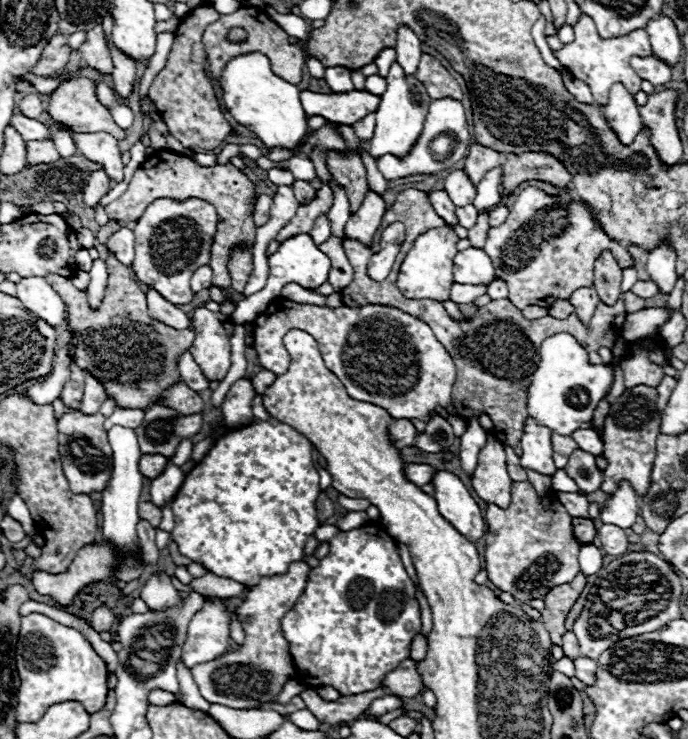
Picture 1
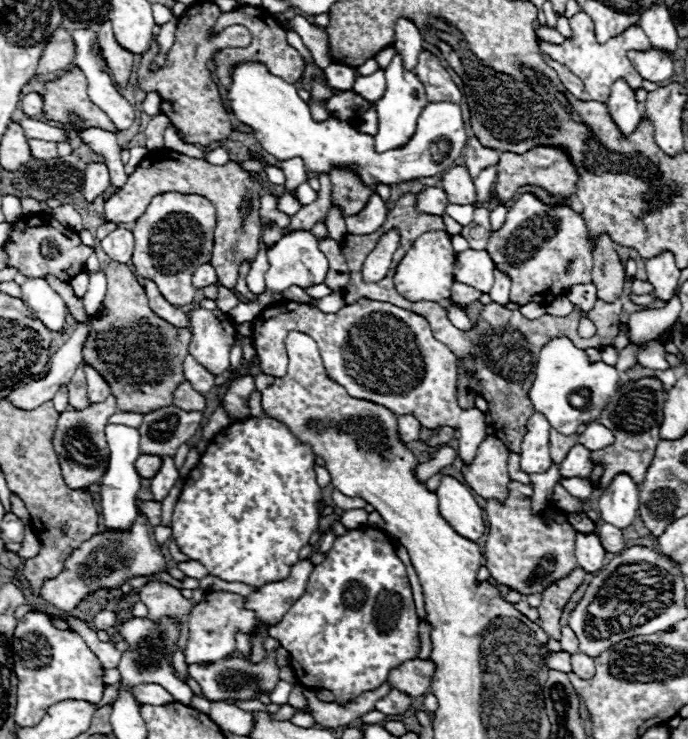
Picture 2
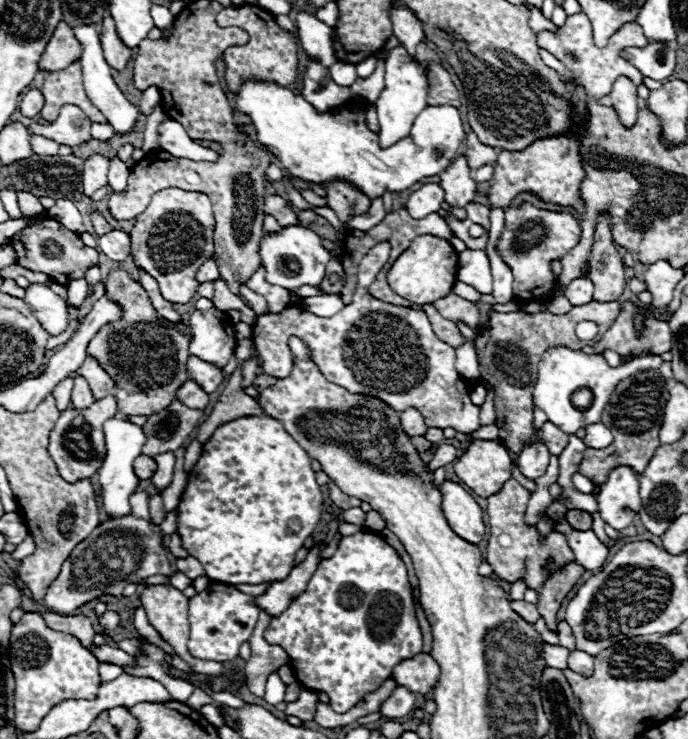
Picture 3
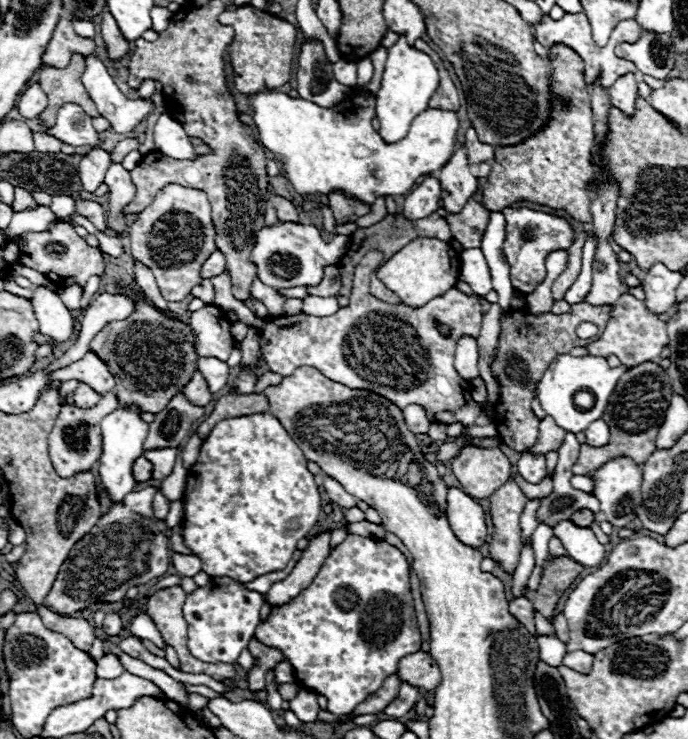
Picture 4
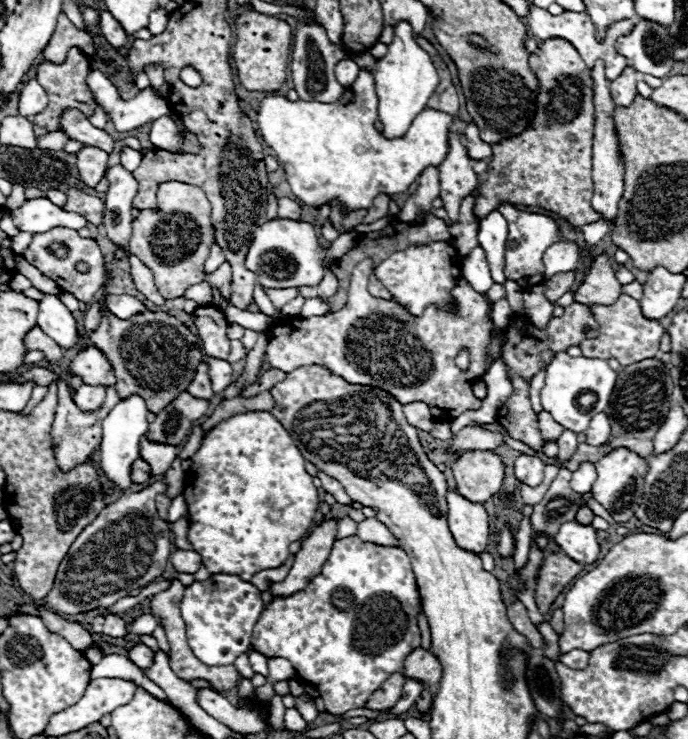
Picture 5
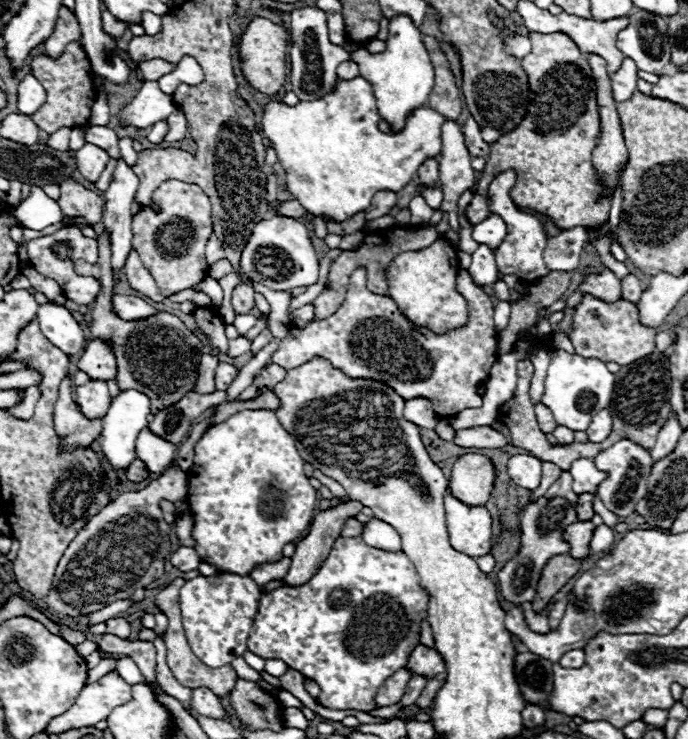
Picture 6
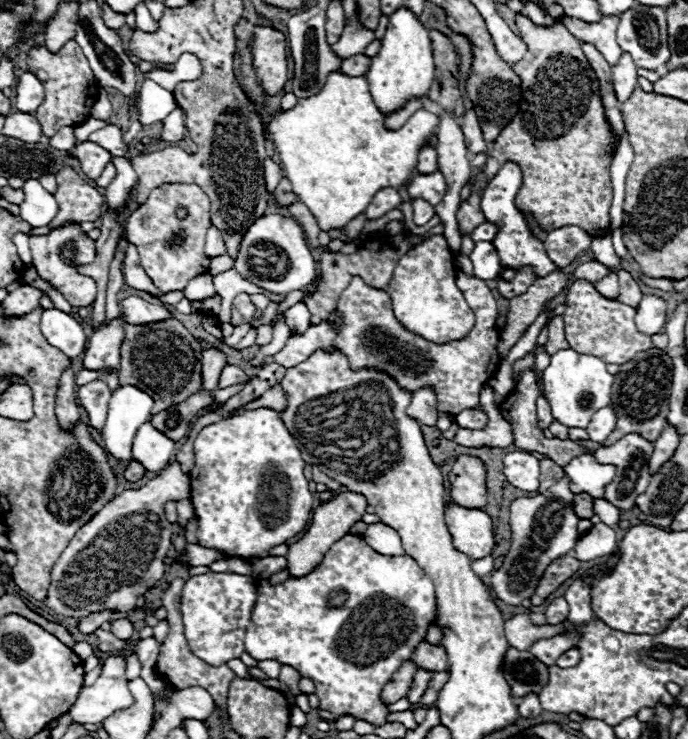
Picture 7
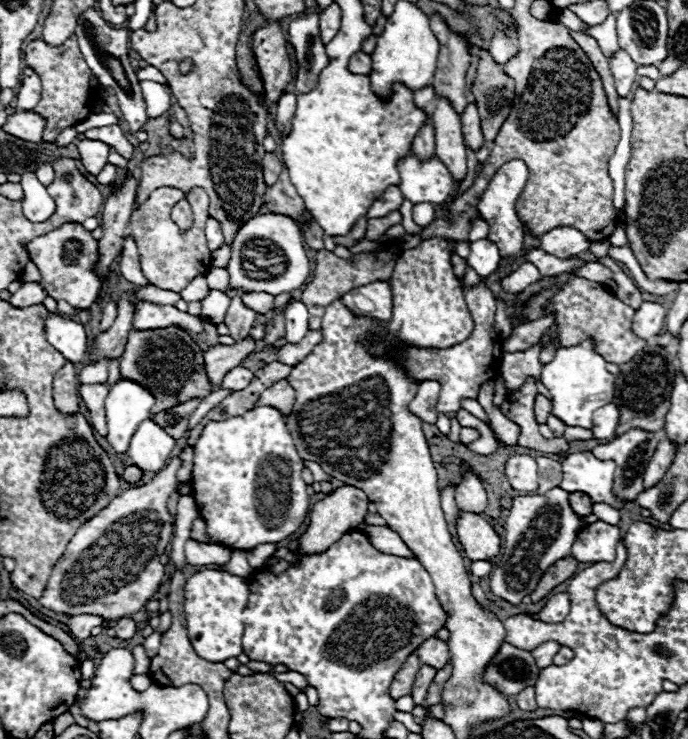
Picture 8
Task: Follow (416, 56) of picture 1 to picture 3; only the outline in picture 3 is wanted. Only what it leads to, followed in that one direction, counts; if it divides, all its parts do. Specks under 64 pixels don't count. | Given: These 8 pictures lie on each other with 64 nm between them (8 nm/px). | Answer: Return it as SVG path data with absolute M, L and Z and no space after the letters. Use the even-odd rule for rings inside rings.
M396 6L392 10L392 32L398 38L398 42L406 48L406 52L410 52L410 56L416 54L416 46L424 40L422 24L414 16L414 12L402 6Z

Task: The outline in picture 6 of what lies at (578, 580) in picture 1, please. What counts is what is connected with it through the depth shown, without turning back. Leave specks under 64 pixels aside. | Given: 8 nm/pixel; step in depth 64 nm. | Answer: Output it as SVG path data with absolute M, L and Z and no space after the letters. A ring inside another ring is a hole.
M568 554L562 556L552 556L546 562L546 568L542 570L540 582L538 582L538 590L536 590L536 598L532 602L534 610L540 612L548 606L548 602L552 600L552 596L580 570L580 560L570 558Z

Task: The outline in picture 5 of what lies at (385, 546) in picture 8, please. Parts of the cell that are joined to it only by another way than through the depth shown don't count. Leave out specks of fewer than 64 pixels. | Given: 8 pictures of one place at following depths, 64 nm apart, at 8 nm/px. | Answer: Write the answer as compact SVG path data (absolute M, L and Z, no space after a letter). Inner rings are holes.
M366 518L358 522L356 536L360 536L364 542L372 542L378 546L398 546L400 542L394 538L394 534L376 518Z

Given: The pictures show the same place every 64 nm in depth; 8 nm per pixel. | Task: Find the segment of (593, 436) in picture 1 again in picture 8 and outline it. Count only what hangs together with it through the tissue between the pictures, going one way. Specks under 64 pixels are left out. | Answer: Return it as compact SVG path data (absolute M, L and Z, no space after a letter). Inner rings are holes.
M606 404L594 412L590 430L594 432L594 438L608 440L614 436L616 426L618 426L618 408L616 404Z

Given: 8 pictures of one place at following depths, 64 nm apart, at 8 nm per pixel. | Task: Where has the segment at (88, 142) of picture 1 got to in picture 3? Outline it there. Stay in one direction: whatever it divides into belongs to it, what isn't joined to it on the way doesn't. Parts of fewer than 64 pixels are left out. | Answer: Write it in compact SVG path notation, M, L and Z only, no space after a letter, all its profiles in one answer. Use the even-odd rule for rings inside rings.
M92 124L92 130L90 130L90 136L94 140L100 140L100 142L108 142L112 136L114 136L114 130L112 126L104 126L104 124ZM112 156L110 158L110 172L108 172L108 186L114 192L122 192L122 190L126 190L128 176L130 176L130 168L118 156Z

